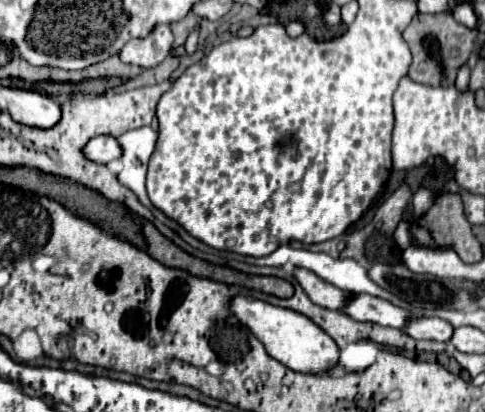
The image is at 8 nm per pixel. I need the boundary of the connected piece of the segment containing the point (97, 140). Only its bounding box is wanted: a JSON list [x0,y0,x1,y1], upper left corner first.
[83,135,121,163]

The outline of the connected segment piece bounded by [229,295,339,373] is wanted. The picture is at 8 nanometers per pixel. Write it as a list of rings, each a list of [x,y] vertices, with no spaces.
[[[235,295],[229,301],[229,309],[239,319],[239,323],[245,325],[263,343],[265,351],[273,359],[277,359],[279,363],[283,363],[293,371],[319,373],[319,371],[333,369],[339,363],[339,349],[335,341],[321,327],[317,327],[309,317],[297,311],[275,307],[271,303],[249,299],[245,295]]]

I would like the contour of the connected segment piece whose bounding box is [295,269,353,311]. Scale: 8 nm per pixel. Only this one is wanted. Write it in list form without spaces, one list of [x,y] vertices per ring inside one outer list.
[[[295,269],[295,277],[299,281],[299,285],[305,289],[305,293],[309,295],[309,299],[325,309],[343,309],[347,307],[347,303],[353,299],[353,295],[349,291],[341,291],[337,287],[333,287],[331,283],[319,279],[315,273],[307,271],[307,269]]]

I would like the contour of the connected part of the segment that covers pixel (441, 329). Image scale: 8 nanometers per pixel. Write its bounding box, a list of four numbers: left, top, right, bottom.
[405,317,453,343]

